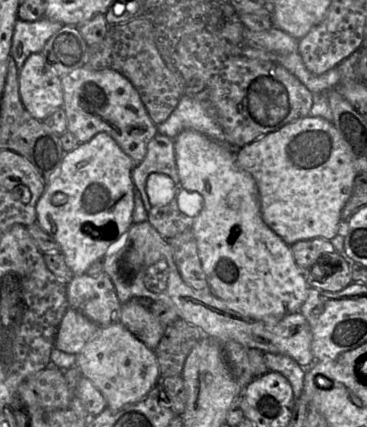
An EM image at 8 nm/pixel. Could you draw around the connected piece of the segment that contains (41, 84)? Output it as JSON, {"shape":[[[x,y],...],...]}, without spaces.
{"shape":[[[41,52],[29,55],[19,70],[19,94],[26,110],[41,121],[63,106],[61,77],[54,72]]]}

